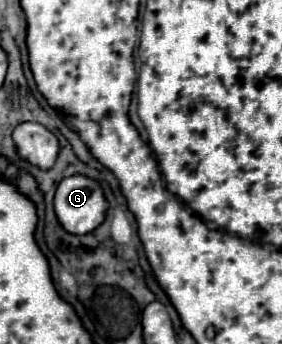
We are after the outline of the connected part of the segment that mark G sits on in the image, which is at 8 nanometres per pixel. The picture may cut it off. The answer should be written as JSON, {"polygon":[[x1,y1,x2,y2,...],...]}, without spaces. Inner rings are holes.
{"polygon":[[73,175,59,183,53,209,67,233,85,235,103,223,107,201,97,181,83,175]]}

